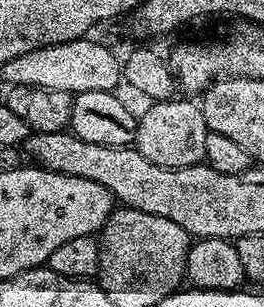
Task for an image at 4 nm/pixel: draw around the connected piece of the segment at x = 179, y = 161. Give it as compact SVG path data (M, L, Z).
M176 97L154 101L145 111L140 111L137 119L135 149L147 156L151 164L159 164L163 168L187 168L204 163L207 136L210 134L200 105L196 101Z

